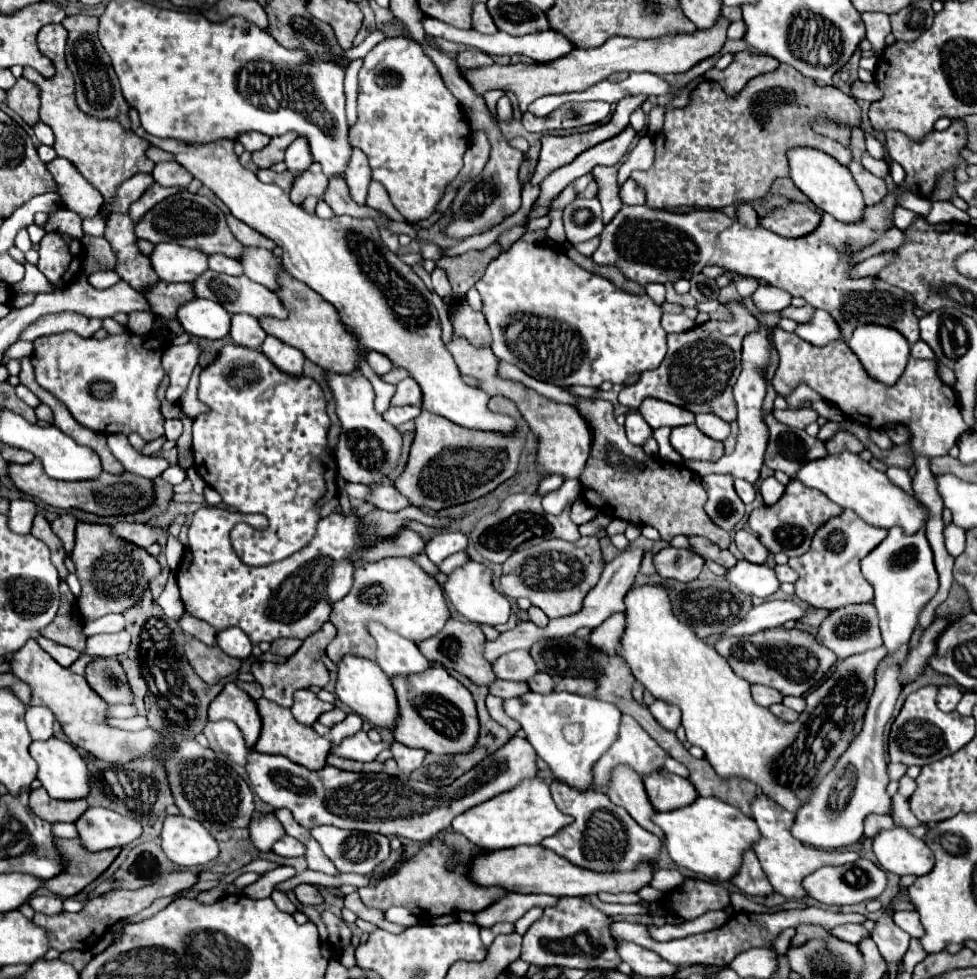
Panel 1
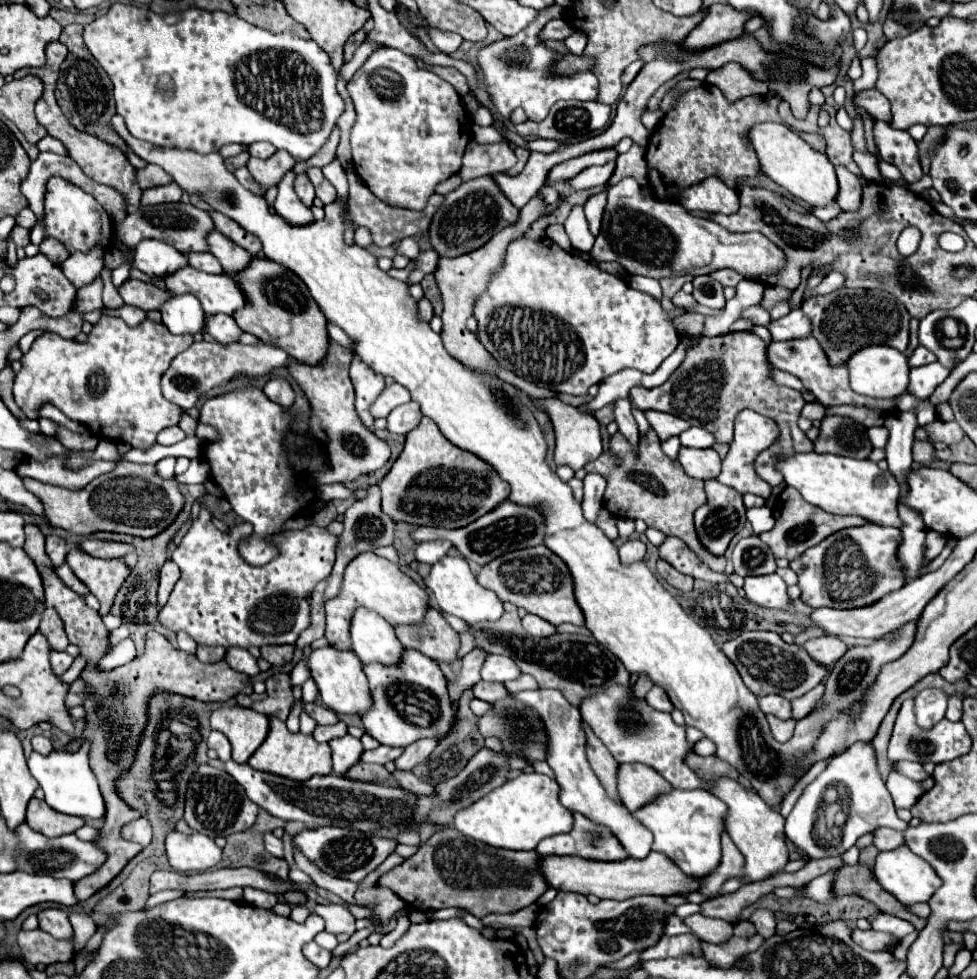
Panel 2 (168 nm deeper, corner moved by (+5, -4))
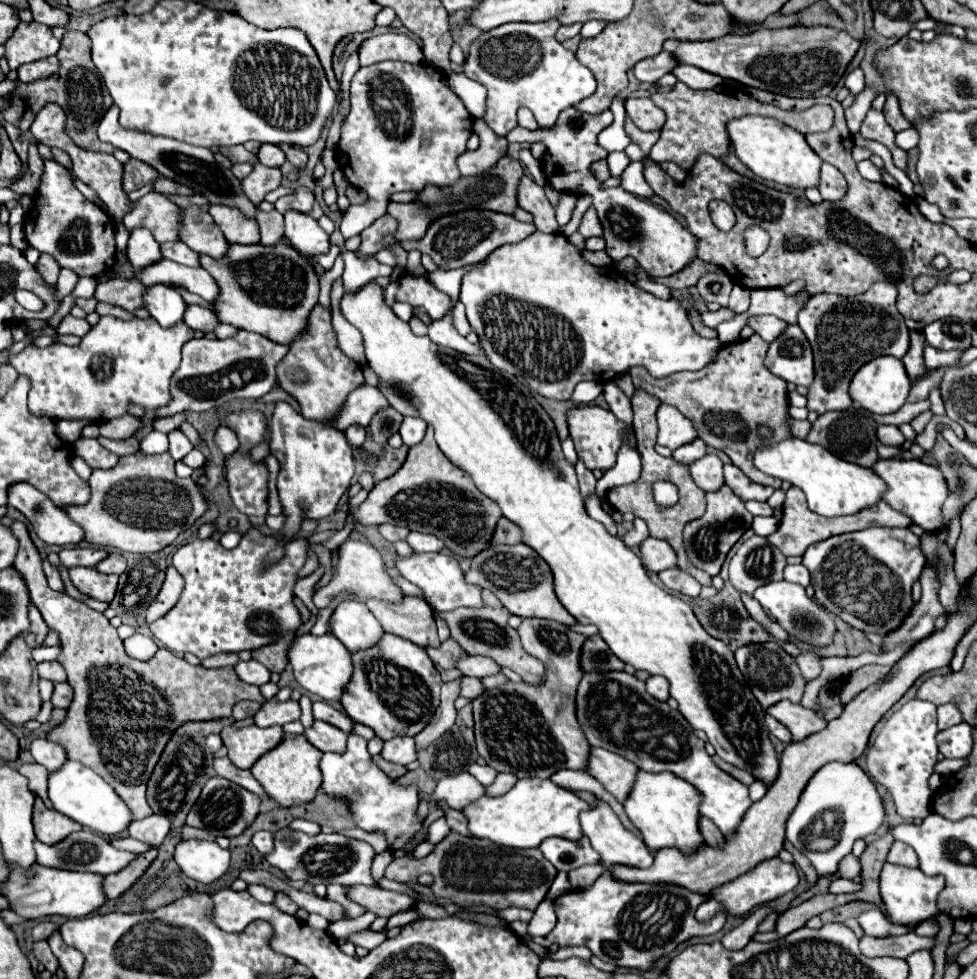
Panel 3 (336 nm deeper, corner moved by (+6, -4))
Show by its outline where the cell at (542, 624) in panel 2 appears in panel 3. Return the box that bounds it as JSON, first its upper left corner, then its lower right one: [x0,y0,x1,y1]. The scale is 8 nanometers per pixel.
[472,618,592,778]

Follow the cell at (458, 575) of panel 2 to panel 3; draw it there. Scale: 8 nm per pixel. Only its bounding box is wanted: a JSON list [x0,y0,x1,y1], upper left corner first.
[396,552,484,612]

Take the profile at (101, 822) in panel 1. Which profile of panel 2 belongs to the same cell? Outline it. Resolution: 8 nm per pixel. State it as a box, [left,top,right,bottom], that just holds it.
[123,818,153,846]

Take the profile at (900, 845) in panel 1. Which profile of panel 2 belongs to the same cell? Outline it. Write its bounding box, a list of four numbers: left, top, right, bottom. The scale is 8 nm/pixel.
[875,846,941,906]

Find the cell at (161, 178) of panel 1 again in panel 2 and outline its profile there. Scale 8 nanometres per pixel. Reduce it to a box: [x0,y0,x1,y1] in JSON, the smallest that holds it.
[137,164,171,190]

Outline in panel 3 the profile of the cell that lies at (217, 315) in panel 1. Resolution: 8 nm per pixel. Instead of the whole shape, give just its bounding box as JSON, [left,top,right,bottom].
[144,284,188,328]

